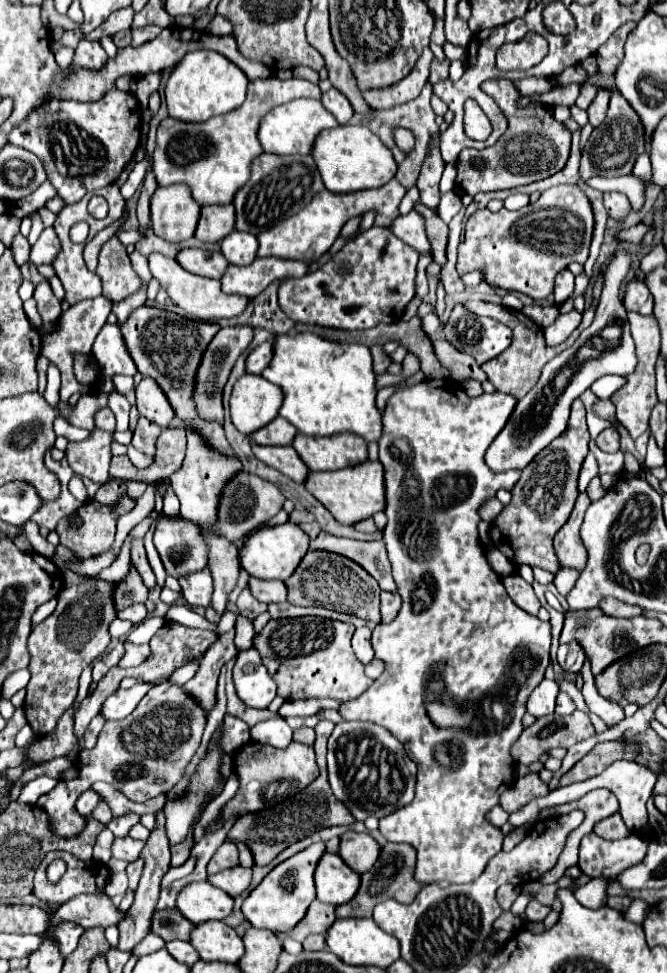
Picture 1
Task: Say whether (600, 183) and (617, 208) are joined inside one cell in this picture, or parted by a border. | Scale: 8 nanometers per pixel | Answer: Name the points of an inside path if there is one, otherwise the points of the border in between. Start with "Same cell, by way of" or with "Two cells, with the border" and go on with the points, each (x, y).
Two cells, with the border (604, 194), (607, 192), (618, 192), (624, 194), (629, 199), (631, 209)

